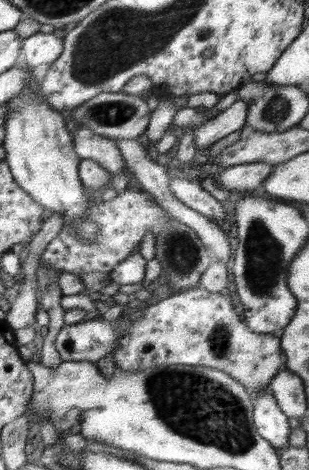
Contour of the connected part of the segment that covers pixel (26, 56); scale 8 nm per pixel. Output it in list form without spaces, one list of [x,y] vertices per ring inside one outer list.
[[[38,32],[23,39],[19,63],[31,68],[38,65],[50,65],[60,57],[62,50],[63,40],[54,32]]]

